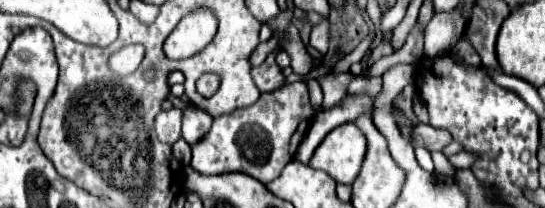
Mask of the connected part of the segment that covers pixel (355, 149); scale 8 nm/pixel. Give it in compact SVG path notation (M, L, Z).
M344 123L324 137L308 165L326 171L336 183L352 185L360 173L366 147L364 133L354 123Z

